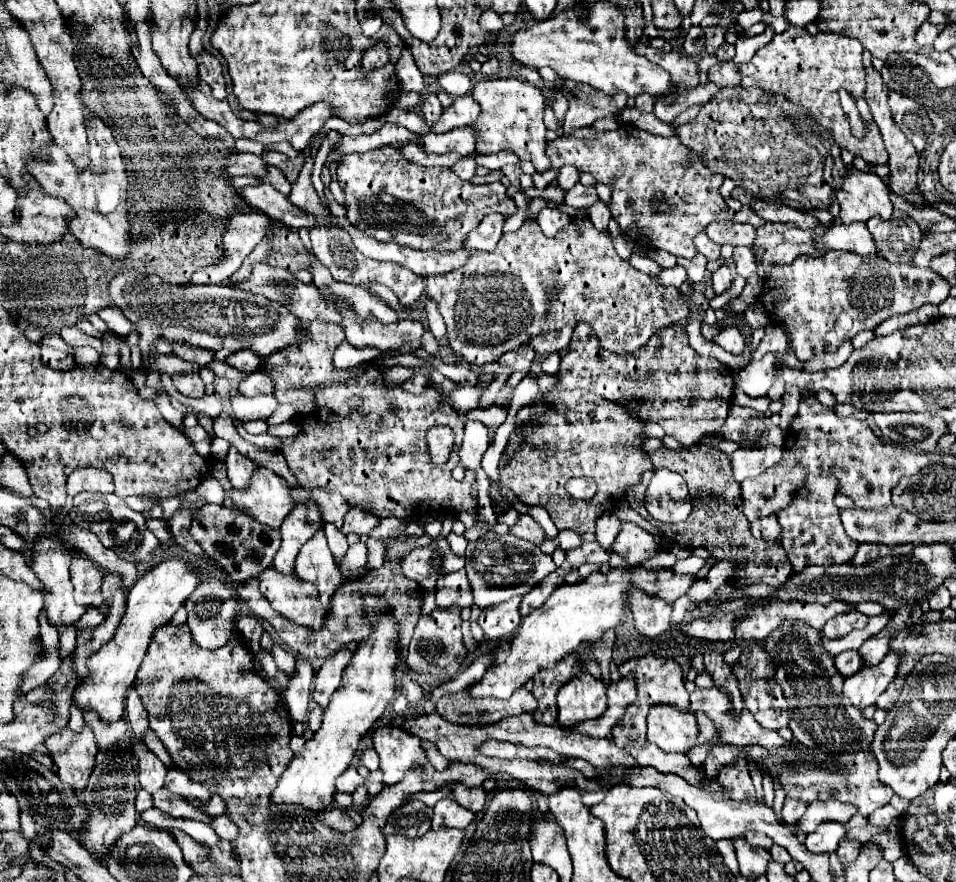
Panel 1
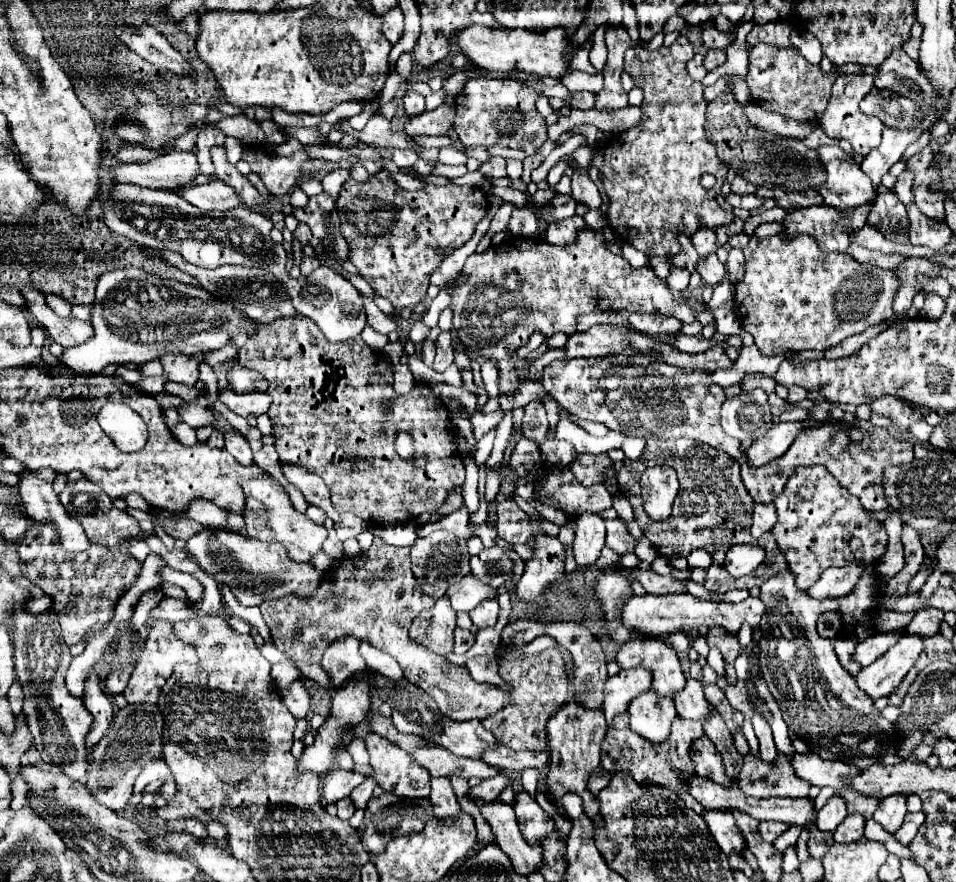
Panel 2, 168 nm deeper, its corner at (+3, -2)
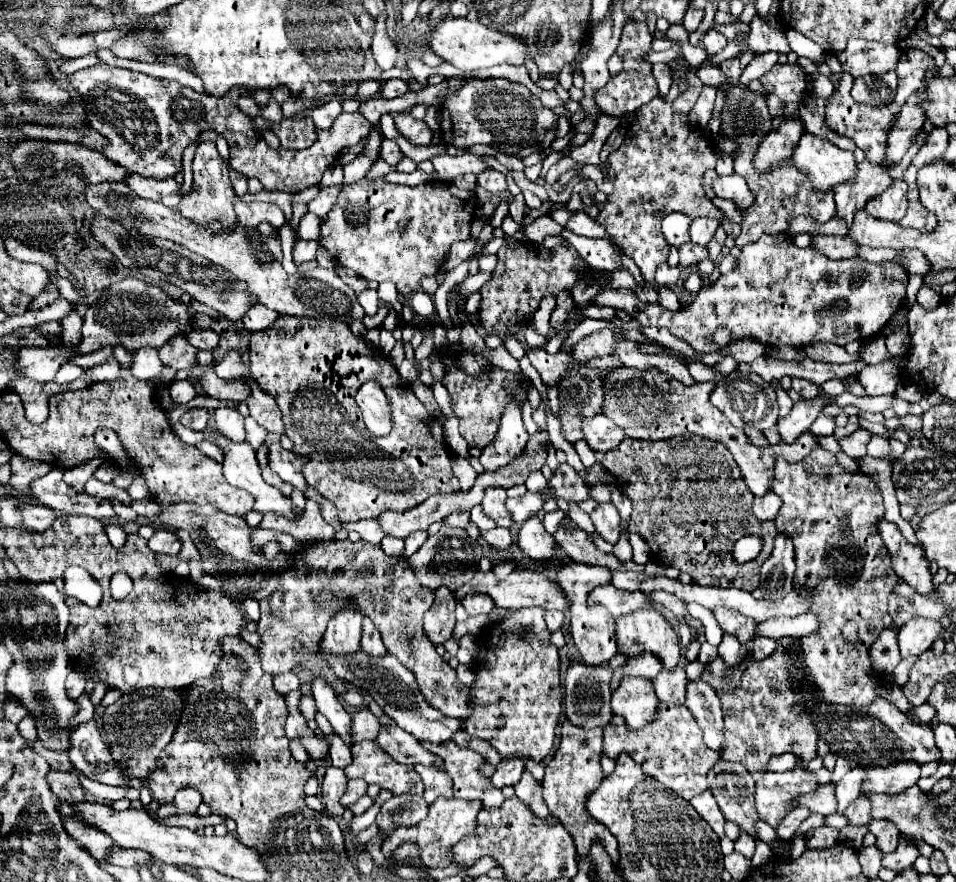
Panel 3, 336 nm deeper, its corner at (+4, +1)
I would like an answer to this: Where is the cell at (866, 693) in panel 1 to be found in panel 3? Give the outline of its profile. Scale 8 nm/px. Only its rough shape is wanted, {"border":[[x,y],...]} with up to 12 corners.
{"border":[[912,618],[898,632],[900,656],[910,658],[934,644],[940,622]]}

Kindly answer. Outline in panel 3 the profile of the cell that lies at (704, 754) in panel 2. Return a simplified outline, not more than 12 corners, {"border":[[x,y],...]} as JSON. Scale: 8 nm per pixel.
{"border":[[718,760],[710,792],[726,820],[758,840],[754,780]]}

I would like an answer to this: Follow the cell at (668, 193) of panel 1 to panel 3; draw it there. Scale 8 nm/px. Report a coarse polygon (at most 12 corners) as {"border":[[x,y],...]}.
{"border":[[704,84],[636,110],[598,222],[648,284],[666,214],[726,218],[702,188],[712,140],[686,116]]}

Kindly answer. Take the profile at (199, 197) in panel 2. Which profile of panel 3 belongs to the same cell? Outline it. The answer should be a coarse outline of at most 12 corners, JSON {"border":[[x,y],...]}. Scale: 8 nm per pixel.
{"border":[[138,174],[128,186],[142,198],[178,206],[182,184]]}

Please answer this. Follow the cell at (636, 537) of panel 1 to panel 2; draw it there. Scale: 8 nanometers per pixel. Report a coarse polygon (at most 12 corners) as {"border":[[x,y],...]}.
{"border":[[619,519],[607,523],[607,547],[633,551],[636,540]]}

